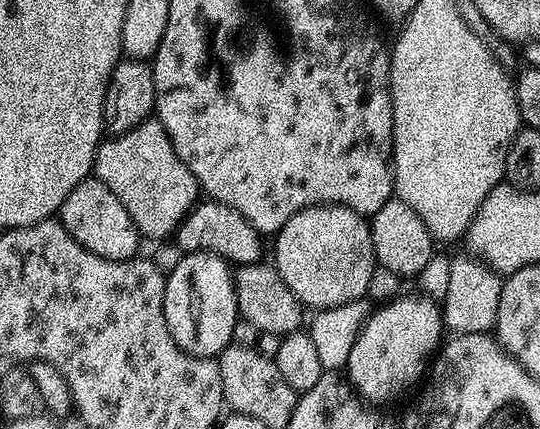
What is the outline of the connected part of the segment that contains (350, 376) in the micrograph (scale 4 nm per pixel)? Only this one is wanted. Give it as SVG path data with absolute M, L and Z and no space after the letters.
M403 294L376 307L363 323L353 350L349 350L346 379L368 405L386 405L386 400L397 399L406 388L414 389L424 379L429 361L444 339L440 305L429 296L414 295Z

